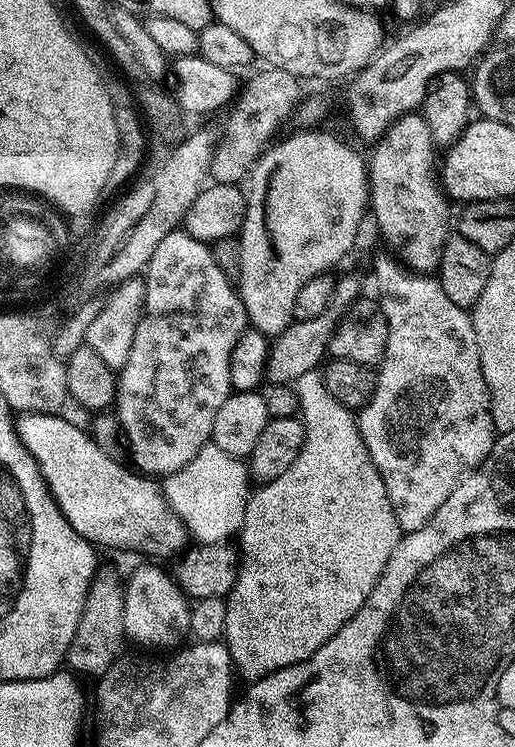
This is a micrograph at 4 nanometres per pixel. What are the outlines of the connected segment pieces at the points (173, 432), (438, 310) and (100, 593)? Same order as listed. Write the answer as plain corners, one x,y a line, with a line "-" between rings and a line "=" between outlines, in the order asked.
177,230
166,234
158,242
158,250
154,250
142,279
146,286
144,313
138,330
134,330
130,358
118,372
114,414
120,419
130,456
132,452
131,463
149,477
163,478
186,466
211,441
214,417
234,391
232,351
249,323
239,291
218,270
211,247
189,232
=
391,255
388,256
380,256
372,264
372,272
376,275
376,288
380,291
378,303
382,314
386,314
386,322
388,323
388,341
384,356
380,360
376,372
374,394
370,398
370,402
359,409
358,423
362,438
366,442
366,450
374,462
378,474
382,474
382,482
386,486
386,494
390,498
390,506
394,510
394,518
398,518
401,533
407,534
414,530
422,530
422,526
426,526
426,522
430,522
430,518
434,518
438,506
442,506
442,502
446,502
446,498
450,498
452,491
460,485
460,481
469,472
475,472
484,463
490,450
496,445
498,433
492,421
492,406
488,403
486,378
482,378
478,342
474,334
471,315
465,309
454,306
454,302
450,302
450,298
446,298
439,279
432,277
431,280
428,276
415,276
414,273
407,272
400,265
403,263
399,259
393,258
=
101,567
93,576
86,602
82,606
82,618
78,618
78,630
74,630
74,642
66,657
69,669
81,677
99,678
115,662
121,659
120,652
126,645
124,635
124,585
125,581
112,568

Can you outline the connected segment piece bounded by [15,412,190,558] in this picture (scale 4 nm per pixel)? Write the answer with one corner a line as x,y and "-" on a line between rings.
30,412
15,421
16,433
20,441
30,450
30,454
40,467
52,497
70,522
70,526
82,539
97,549
121,548
124,552
141,552
144,558
172,556
183,553
190,537
180,520
180,514
169,506
164,497
164,489
155,479
133,470
127,463
110,458
92,441
87,431
70,426
59,414

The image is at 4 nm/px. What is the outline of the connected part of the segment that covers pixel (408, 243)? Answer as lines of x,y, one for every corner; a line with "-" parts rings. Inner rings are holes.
415,112
401,116
373,148
373,156
369,155
366,160
370,212
371,215
376,215
376,224
380,227
385,242
400,258
439,257
450,235
450,200
438,175
438,156
436,160
434,154
436,145
430,138
430,128
423,115

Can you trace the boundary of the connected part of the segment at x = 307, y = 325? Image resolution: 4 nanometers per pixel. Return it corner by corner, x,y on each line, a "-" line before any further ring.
340,276
336,282
336,289
330,298
330,306
318,314
318,318
305,320
293,319
285,332
280,333
271,341
268,350
268,365
266,367
266,380
269,385
295,385
302,374
317,371
325,363
329,355
328,343
334,334
336,325
344,319
349,308
361,299
360,280
356,276

